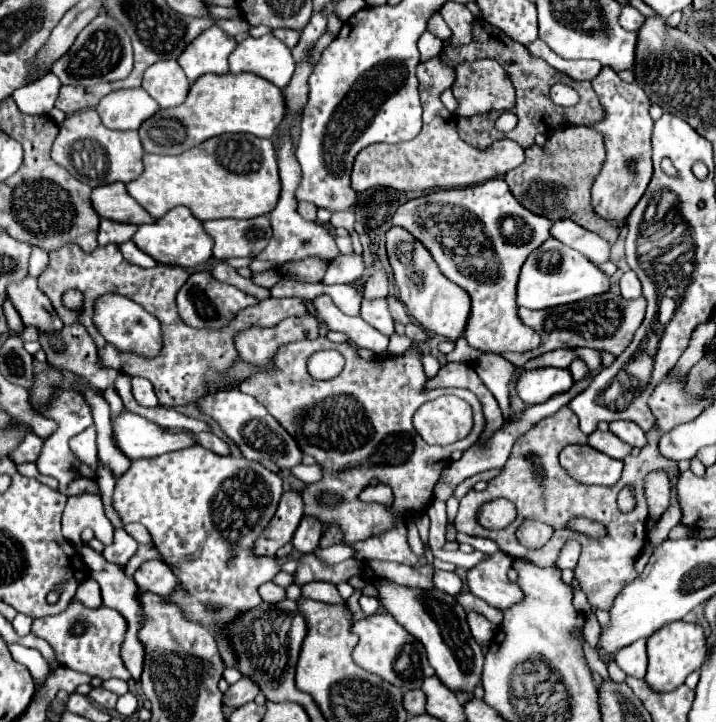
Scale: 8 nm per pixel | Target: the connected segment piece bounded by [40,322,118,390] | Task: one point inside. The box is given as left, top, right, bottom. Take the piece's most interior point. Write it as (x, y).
(79, 356)

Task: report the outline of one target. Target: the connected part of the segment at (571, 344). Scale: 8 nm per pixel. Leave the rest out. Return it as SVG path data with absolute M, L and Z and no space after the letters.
M608 290L608 294L598 294L596 298L586 298L568 306L554 306L548 310L528 310L528 308L518 308L518 318L530 328L534 328L540 334L540 346L530 352L512 352L512 354L502 354L502 358L508 358L508 362L514 362L516 368L522 368L530 358L558 350L558 348L576 348L576 346L586 346L586 348L596 348L596 350L608 350L614 356L622 354L624 348L630 344L634 332L644 320L644 310L646 302L644 296L636 300L626 300L620 294Z

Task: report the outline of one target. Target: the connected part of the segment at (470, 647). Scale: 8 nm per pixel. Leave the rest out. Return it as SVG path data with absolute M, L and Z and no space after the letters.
M376 580L376 586L380 590L382 606L414 638L418 638L424 644L428 652L428 662L436 670L440 682L452 688L452 692L464 692L472 696L478 682L482 680L484 654L470 634L470 628L466 624L466 612L462 610L462 606L450 594L444 594L440 590L408 588L408 586L394 584L390 580Z

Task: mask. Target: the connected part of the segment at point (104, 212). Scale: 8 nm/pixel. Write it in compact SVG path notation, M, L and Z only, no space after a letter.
M116 182L112 186L94 188L90 202L96 214L106 220L128 222L136 226L154 222L154 218L148 212L144 212L130 194L126 194L126 188L122 182Z

